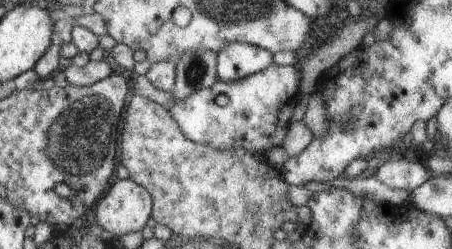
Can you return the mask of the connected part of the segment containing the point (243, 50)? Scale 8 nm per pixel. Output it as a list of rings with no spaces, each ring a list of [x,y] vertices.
[[[241,42],[224,47],[216,56],[217,78],[226,82],[260,72],[273,63],[269,50]]]

